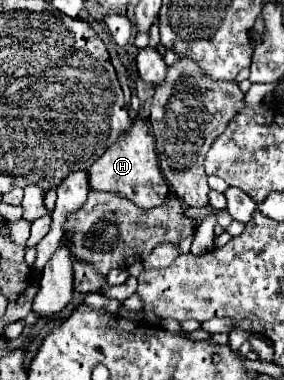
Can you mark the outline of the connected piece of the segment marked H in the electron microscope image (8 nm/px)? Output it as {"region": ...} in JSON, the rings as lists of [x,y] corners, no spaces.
{"region":[[[136,115],[132,121],[132,127],[124,131],[122,137],[118,137],[118,141],[110,149],[106,149],[104,155],[88,169],[88,179],[94,191],[122,193],[124,197],[130,197],[130,201],[134,201],[136,205],[142,205],[144,209],[160,205],[168,193],[168,185],[160,171],[156,141],[150,135],[148,119]]]}

